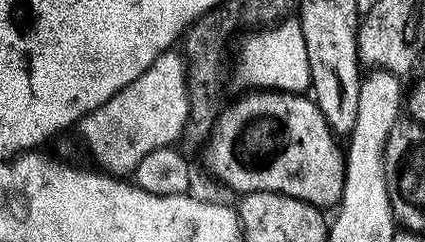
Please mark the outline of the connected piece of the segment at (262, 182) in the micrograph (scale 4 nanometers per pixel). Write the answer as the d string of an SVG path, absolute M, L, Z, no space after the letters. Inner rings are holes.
M251 90L235 102L226 103L215 118L214 128L205 144L205 160L212 174L225 185L237 191L237 194L252 194L253 192L269 191L281 195L300 197L299 191L299 148L300 146L315 146L315 198L314 205L320 208L338 207L343 201L343 168L345 165L345 150L336 133L331 130L322 115L321 108L310 97L302 93L289 93L277 90ZM257 114L273 114L286 122L290 135L290 145L279 160L271 164L259 164L255 158L235 159L235 146L231 152L233 136L239 136L241 128L255 118Z

